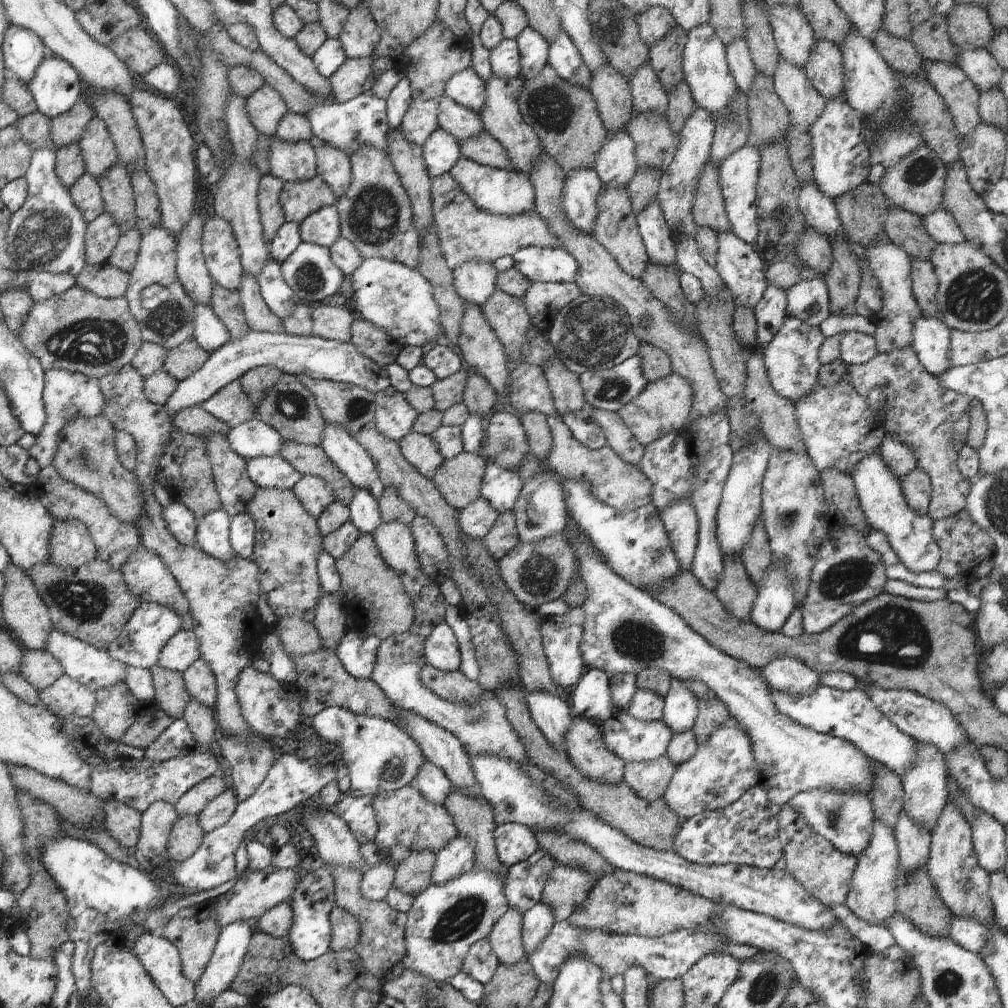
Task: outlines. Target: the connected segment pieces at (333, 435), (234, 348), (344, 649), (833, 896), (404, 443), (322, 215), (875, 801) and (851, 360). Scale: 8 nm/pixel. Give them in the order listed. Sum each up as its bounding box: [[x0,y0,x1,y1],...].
[[320,423,386,501],[163,331,391,418],[337,628,381,680],[777,804,857,907],[398,431,443,481],[299,205,341,247],[870,762,903,830],[839,331,879,366]]

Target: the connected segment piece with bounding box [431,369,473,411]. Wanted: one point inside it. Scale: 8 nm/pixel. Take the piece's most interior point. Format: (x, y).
(447, 392)

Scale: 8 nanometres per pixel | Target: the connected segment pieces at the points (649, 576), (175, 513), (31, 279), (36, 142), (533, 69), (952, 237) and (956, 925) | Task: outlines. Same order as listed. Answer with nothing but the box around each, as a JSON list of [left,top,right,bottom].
[[563,479,684,596],[162,502,197,546],[25,270,76,303],[15,111,56,150],[515,27,549,82],[921,208,967,245],[949,914,990,956]]

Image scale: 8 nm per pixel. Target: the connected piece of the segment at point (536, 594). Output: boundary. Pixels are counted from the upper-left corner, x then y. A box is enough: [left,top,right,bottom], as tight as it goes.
[497,533,575,609]

